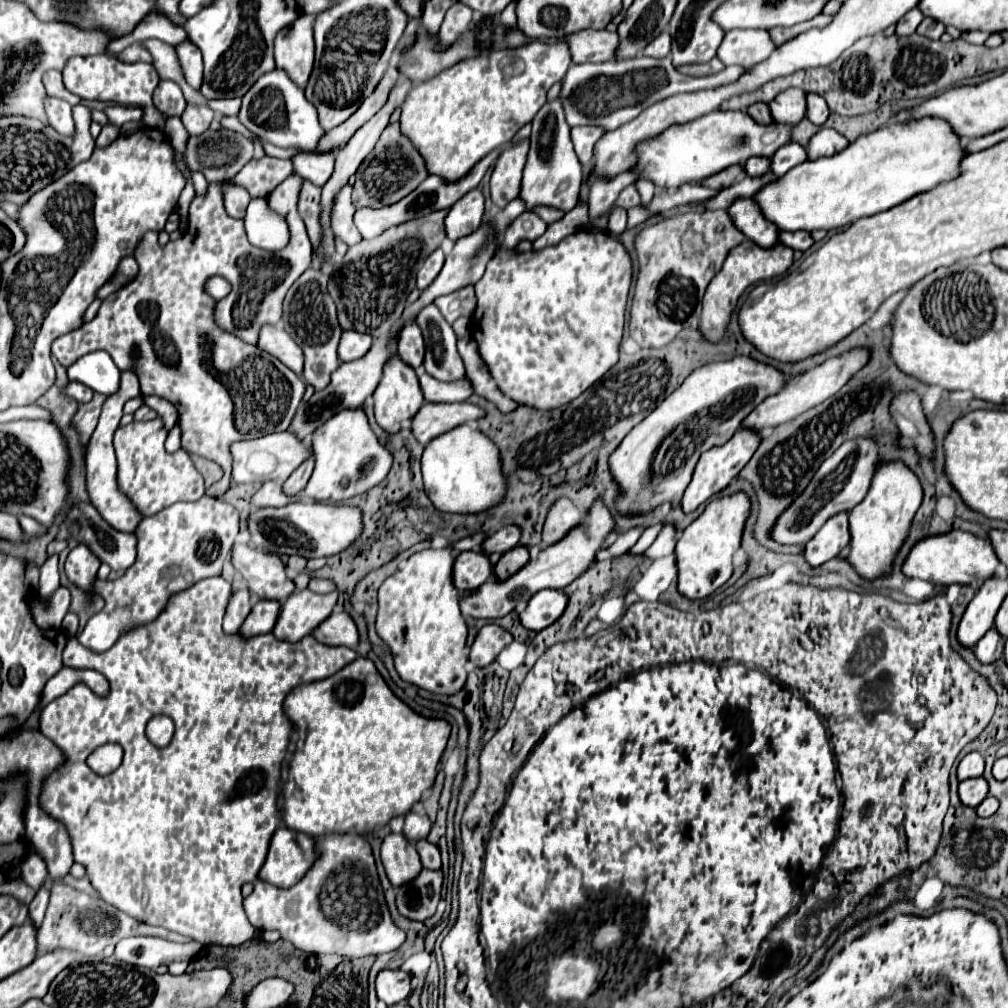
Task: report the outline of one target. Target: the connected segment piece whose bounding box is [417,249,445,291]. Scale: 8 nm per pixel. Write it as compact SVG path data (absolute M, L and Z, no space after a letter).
M441 249L433 251L427 259L425 259L425 265L419 269L417 273L417 287L423 291L425 287L429 287L429 283L433 283L433 279L439 275L441 267L443 267L443 261L445 261L445 255Z

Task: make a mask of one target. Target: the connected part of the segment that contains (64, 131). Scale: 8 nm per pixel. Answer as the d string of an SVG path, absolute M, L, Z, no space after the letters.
M45 97L45 109L47 109L47 117L51 127L61 133L61 135L73 135L75 125L71 119L71 111L69 105L61 99L53 99L53 97Z

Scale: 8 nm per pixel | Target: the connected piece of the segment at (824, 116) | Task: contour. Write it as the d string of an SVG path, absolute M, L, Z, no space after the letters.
M817 93L807 95L807 117L815 125L823 125L829 119L829 107L821 95Z

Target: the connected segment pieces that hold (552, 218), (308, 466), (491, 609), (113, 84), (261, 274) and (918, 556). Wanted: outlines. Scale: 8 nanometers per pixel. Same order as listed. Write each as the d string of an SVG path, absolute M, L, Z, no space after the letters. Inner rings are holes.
M535 207L533 209L545 223L555 223L555 221L559 221L565 213L561 211L561 209L555 209L555 207Z
M309 447L309 459L305 459L305 463L301 463L289 475L289 479L283 483L283 489L285 489L287 495L295 495L295 493L299 493L305 487L305 483L309 481L311 473L313 473L313 463L315 463L315 457L313 457L313 449Z
M597 497L591 509L587 511L585 519L577 527L573 527L573 531L569 531L561 541L545 547L535 561L529 561L523 569L519 569L515 575L511 575L505 581L499 581L497 575L491 575L479 589L463 593L461 595L463 617L497 619L501 615L511 613L521 601L529 601L541 589L565 589L569 583L573 583L573 579L577 579L595 565L597 555L603 549L603 541L609 537L613 529L615 529L613 513L603 503L603 499Z
M89 55L89 57L71 57L63 69L63 83L65 87L79 95L81 99L99 99L99 101L113 101L123 105L139 105L145 111L145 125L163 129L165 121L163 115L153 107L151 95L159 83L157 71L153 71L151 63L123 63L117 57L107 55Z
M265 155L259 161L253 159L246 164L229 181L209 183L207 193L195 195L191 201L188 214L189 227L185 235L173 243L167 243L165 247L159 247L157 235L147 233L135 251L139 275L131 283L109 295L107 299L103 299L93 321L85 323L83 327L67 335L57 337L51 345L51 351L55 351L55 357L63 367L69 367L79 357L101 349L107 351L113 363L123 371L121 387L115 395L107 397L95 433L87 445L89 497L97 507L97 511L101 513L101 517L117 531L131 533L141 521L139 511L131 505L131 501L125 495L121 495L115 479L117 461L111 439L115 429L119 427L125 401L143 393L143 395L157 395L173 403L179 413L183 449L219 463L225 475L229 475L231 473L229 445L233 441L269 435L273 431L279 431L279 427L281 431L285 431L297 411L297 405L303 399L307 385L297 373L285 367L277 357L261 351L257 345L247 345L257 343L257 333L261 325L265 323L275 325L281 319L287 289L311 265L309 235L303 219L297 213L297 197L303 179L291 173L293 173L291 161ZM233 184L245 184L245 189L251 193L251 197L257 195L267 197L271 193L268 197L269 207L275 213L279 213L289 225L291 237L287 247L283 247L283 251L271 253L273 257L264 257L268 254L267 251L253 247L247 241L243 219L233 219L227 215L223 205L223 191L225 185ZM248 254L261 259L261 263L259 265L237 263L240 257ZM275 257L287 263L287 275L281 277L281 263L277 263L277 279L273 281L271 259ZM211 275L226 278L233 287L225 299L217 301L215 311L217 323L221 323L225 331L215 327L213 321L215 299L211 299L203 291L203 283ZM239 299L241 311L235 309ZM131 347L141 349L141 357L137 359L135 365L139 369L141 381L137 379L137 373L129 369L133 367L135 361L131 357Z
M953 529L949 533L929 535L929 537L919 539L911 547L901 569L907 577L917 577L917 579L925 579L925 581L931 581L935 585L947 587L951 583L969 585L969 583L975 583L979 579L987 579L987 577L995 575L997 565L999 565L999 559L997 559L997 555L987 539L979 539L973 533Z

